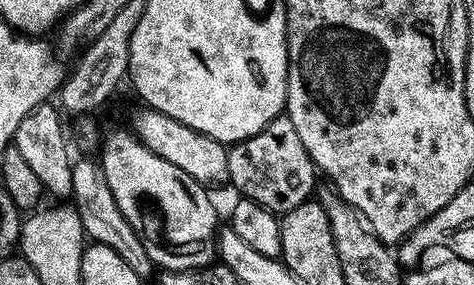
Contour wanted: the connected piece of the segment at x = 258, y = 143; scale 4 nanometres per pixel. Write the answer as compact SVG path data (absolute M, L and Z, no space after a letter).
M284 113L272 120L267 127L260 129L260 133L235 143L229 148L228 173L230 174L229 186L235 187L241 198L256 201L275 213L285 213L296 209L296 205L307 202L316 191L314 162L310 160L310 155L304 149L304 141L300 141L296 128L292 126L292 121Z

